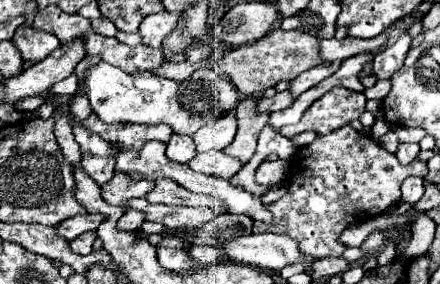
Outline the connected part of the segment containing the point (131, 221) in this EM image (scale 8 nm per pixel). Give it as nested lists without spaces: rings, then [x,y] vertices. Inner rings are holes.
[[[127,209],[127,211],[123,213],[123,217],[117,221],[117,227],[119,227],[119,229],[135,229],[135,231],[137,231],[137,229],[141,227],[143,219],[145,219],[145,213],[143,213],[143,211]]]

